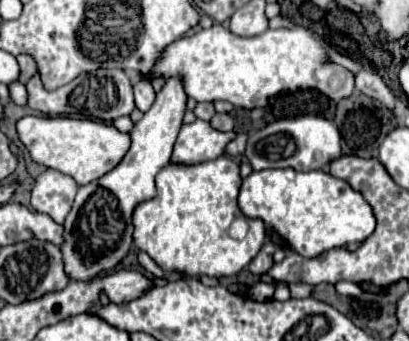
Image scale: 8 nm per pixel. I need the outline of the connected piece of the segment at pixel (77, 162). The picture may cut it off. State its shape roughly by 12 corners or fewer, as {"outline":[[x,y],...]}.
{"outline":[[23,117],[33,161],[87,185],[117,167],[131,133],[111,123]]}

